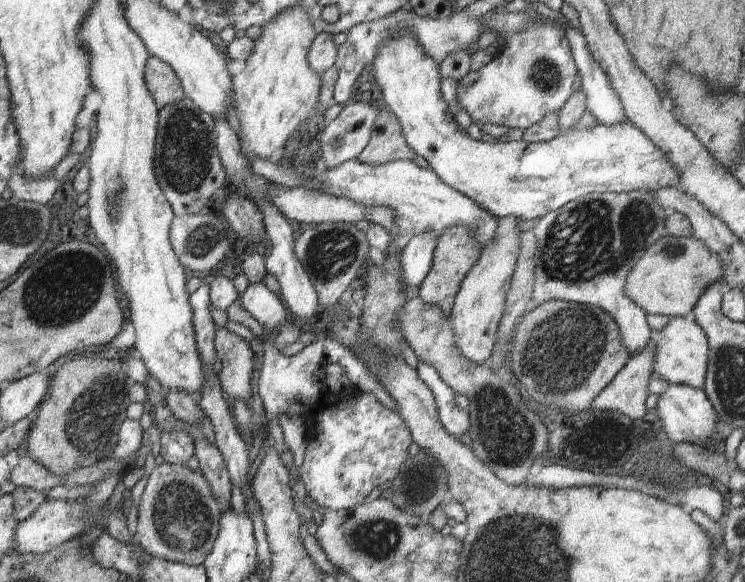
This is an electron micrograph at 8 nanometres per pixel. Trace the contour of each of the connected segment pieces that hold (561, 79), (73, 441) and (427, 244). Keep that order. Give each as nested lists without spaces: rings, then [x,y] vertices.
[[[534,19],[522,32],[506,37],[506,44],[494,58],[479,70],[470,71],[457,85],[460,106],[471,116],[474,123],[490,123],[498,127],[522,129],[525,131],[540,122],[550,113],[557,113],[574,90],[574,77],[578,74],[571,46],[566,33],[552,23],[541,23]]]
[[[78,353],[73,355],[68,362],[66,362],[62,368],[59,367],[53,378],[50,380],[49,389],[46,396],[42,399],[39,408],[36,410],[36,418],[33,420],[33,424],[28,431],[28,452],[30,452],[30,457],[32,457],[38,464],[41,464],[44,468],[50,471],[50,474],[56,475],[57,477],[64,478],[74,470],[79,468],[86,468],[100,461],[109,459],[113,454],[113,449],[118,444],[118,429],[120,425],[127,419],[126,409],[131,404],[128,399],[128,385],[130,379],[125,371],[125,365],[114,356],[109,358],[88,358],[85,354]]]
[[[426,231],[415,234],[401,250],[400,272],[410,295],[416,295],[419,286],[432,268],[435,244],[435,236]]]

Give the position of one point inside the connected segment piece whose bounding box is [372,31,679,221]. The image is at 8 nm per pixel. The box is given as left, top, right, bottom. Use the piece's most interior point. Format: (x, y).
(507, 178)

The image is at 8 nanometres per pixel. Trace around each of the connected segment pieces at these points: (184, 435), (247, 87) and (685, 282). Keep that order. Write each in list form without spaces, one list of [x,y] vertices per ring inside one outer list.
[[[174,429],[173,431],[164,431],[160,438],[161,455],[166,463],[172,465],[186,465],[187,460],[194,455],[193,437],[182,429]]]
[[[296,5],[286,10],[280,11],[272,20],[262,25],[262,33],[260,37],[254,41],[254,48],[252,54],[245,60],[246,67],[242,72],[238,73],[233,77],[233,104],[237,112],[237,117],[240,122],[240,134],[238,134],[241,140],[241,147],[243,148],[243,153],[247,156],[250,165],[250,158],[252,156],[260,156],[260,158],[266,158],[269,160],[277,160],[280,152],[286,144],[286,140],[297,131],[298,126],[306,120],[318,106],[319,102],[319,92],[321,89],[321,78],[312,70],[309,65],[307,54],[312,44],[312,41],[316,38],[317,32],[312,26],[310,15],[308,11],[302,5]]]
[[[666,234],[648,248],[629,272],[624,292],[646,314],[686,317],[708,287],[714,283],[723,285],[724,271],[721,258],[701,240],[694,236],[675,237]]]

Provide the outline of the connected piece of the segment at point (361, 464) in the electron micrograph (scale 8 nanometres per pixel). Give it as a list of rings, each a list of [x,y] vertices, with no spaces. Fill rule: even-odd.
[[[270,340],[263,344],[264,358],[258,383],[258,394],[266,414],[270,416],[299,414],[307,422],[306,450],[298,478],[304,483],[308,496],[315,504],[331,511],[347,511],[356,505],[362,505],[366,497],[380,484],[394,480],[404,460],[408,458],[408,446],[413,441],[407,424],[399,413],[387,409],[374,393],[360,393],[356,389],[340,395],[333,395],[325,384],[326,363],[324,341],[316,341],[295,355],[284,355],[275,348]],[[358,393],[360,400],[354,402]]]

